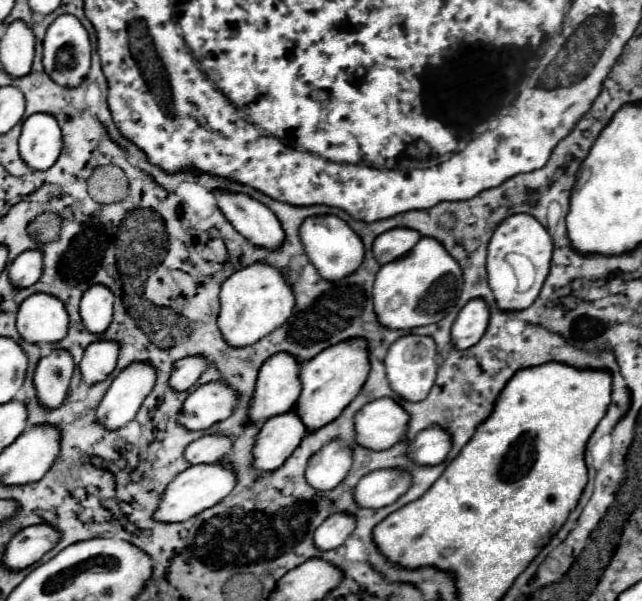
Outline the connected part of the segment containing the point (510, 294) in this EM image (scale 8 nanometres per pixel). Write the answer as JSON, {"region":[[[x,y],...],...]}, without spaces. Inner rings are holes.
{"region":[[[518,213],[518,215],[506,217],[496,227],[496,231],[490,239],[490,245],[488,245],[486,269],[488,269],[488,283],[494,293],[496,307],[500,311],[528,309],[536,301],[536,297],[548,277],[550,259],[552,259],[552,237],[532,215]],[[510,255],[522,255],[524,259],[508,261]]]}

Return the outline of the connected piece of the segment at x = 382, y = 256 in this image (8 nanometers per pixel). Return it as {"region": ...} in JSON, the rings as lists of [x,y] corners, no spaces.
{"region":[[[406,227],[390,229],[390,231],[376,237],[374,247],[372,247],[374,257],[380,265],[396,261],[404,253],[408,253],[418,243],[418,239],[420,239],[420,233],[414,229],[406,229]]]}

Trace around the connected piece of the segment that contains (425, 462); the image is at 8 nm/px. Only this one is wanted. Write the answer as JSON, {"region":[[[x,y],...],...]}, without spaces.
{"region":[[[430,427],[420,431],[414,441],[408,445],[406,455],[412,463],[422,467],[440,465],[450,451],[450,435],[444,429]]]}

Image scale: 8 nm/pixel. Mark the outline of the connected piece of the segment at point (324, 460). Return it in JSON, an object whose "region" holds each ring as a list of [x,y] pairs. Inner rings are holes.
{"region":[[[330,441],[308,461],[304,477],[310,487],[318,491],[330,491],[346,477],[350,465],[350,449],[340,447],[340,441]]]}

